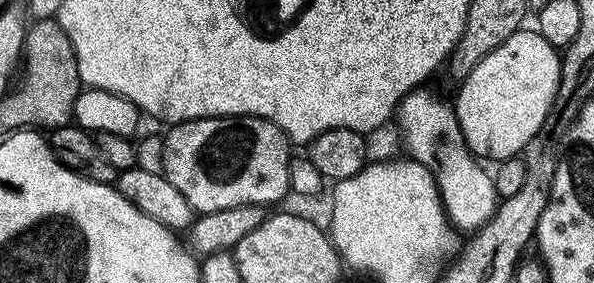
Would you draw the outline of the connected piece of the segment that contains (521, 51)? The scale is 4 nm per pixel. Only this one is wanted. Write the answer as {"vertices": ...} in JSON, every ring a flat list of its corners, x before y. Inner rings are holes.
{"vertices":[[520,28,503,44,493,48,493,52,489,52,489,56,485,56,485,60,481,60,481,64,477,64,473,72,462,79,459,99,454,99,453,105,461,124,461,132,476,155,484,159,502,160,514,158,526,151,529,140,537,136,537,132,545,124,551,105,555,103,555,93,559,90,560,61,556,47,549,45,534,29]]}

